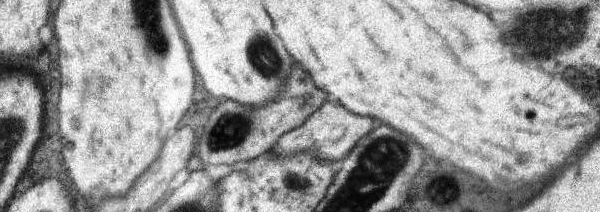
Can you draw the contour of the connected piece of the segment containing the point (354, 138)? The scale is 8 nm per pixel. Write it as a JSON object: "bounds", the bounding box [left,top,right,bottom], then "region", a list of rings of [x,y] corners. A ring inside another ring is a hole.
{"bounds":[270,101,375,162],"region":[[[325,101],[323,106],[316,110],[311,116],[296,129],[290,130],[279,137],[275,148],[270,152],[271,155],[292,155],[299,151],[311,151],[318,157],[335,162],[359,142],[359,139],[369,134],[375,126],[375,122],[369,116],[355,114],[333,102]]]}

